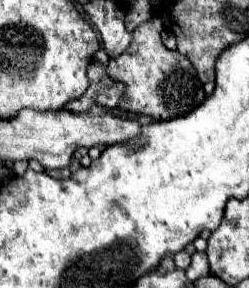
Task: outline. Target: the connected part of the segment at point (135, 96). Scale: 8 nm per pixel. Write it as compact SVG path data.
M152 17L140 27L132 31L132 43L130 47L108 61L108 65L102 65L98 61L92 61L88 67L88 79L90 83L98 83L104 77L110 77L114 81L124 83L124 95L118 101L118 107L124 111L132 111L138 115L150 115L154 119L174 119L188 115L196 105L200 105L206 97L202 83L198 79L198 73L188 57L166 49L166 45L160 39L160 31L164 29L164 23L160 17Z

